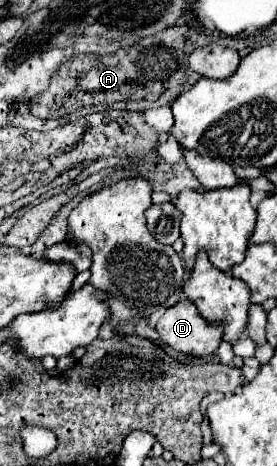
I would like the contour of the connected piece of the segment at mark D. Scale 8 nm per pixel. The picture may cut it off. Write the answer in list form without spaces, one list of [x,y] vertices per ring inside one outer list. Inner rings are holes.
[[[181,299],[175,307],[167,309],[155,329],[161,335],[161,341],[173,351],[193,357],[213,355],[223,333],[219,327],[203,321],[189,299]]]

